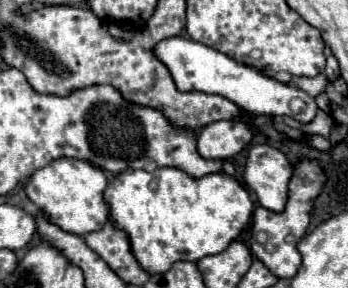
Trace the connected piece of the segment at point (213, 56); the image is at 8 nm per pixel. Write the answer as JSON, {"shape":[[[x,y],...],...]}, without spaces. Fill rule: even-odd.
{"shape":[[[183,36],[167,38],[167,40],[163,40],[155,46],[155,54],[169,68],[169,72],[173,76],[173,82],[177,84],[179,92],[197,90],[197,92],[205,92],[205,94],[219,94],[219,96],[235,102],[239,108],[243,108],[251,114],[293,116],[299,122],[311,122],[315,118],[317,110],[319,110],[317,104],[315,104],[315,98],[311,98],[307,92],[303,92],[295,86],[283,84],[283,82],[267,76],[265,72],[261,72],[257,68],[251,68],[247,64],[239,64],[233,58],[229,58],[229,56],[225,56],[225,54],[205,46],[205,44],[193,42],[189,38],[183,38]],[[291,98],[301,98],[307,104],[305,112],[293,114],[289,110],[289,100]]]}

